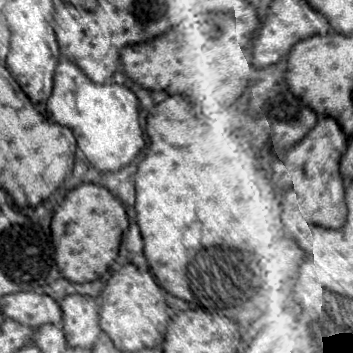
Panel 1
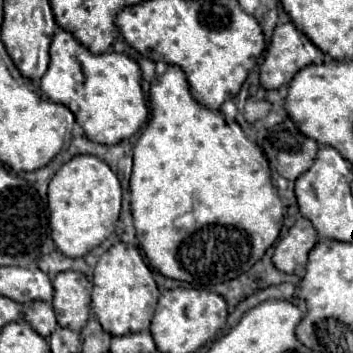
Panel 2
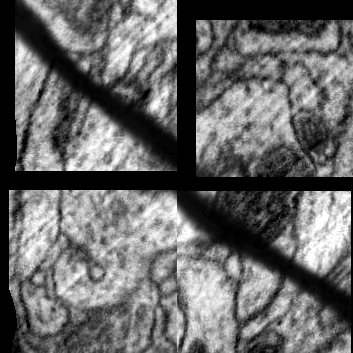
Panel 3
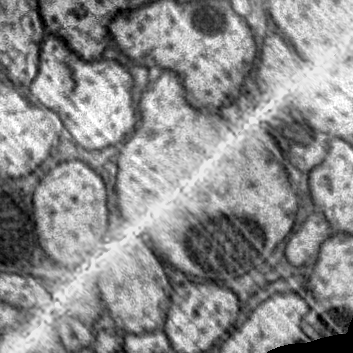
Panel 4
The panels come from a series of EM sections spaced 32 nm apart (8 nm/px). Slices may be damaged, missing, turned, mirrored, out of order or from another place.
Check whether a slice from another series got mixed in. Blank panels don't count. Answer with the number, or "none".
3

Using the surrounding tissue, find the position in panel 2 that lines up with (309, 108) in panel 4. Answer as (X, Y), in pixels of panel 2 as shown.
(302, 115)

